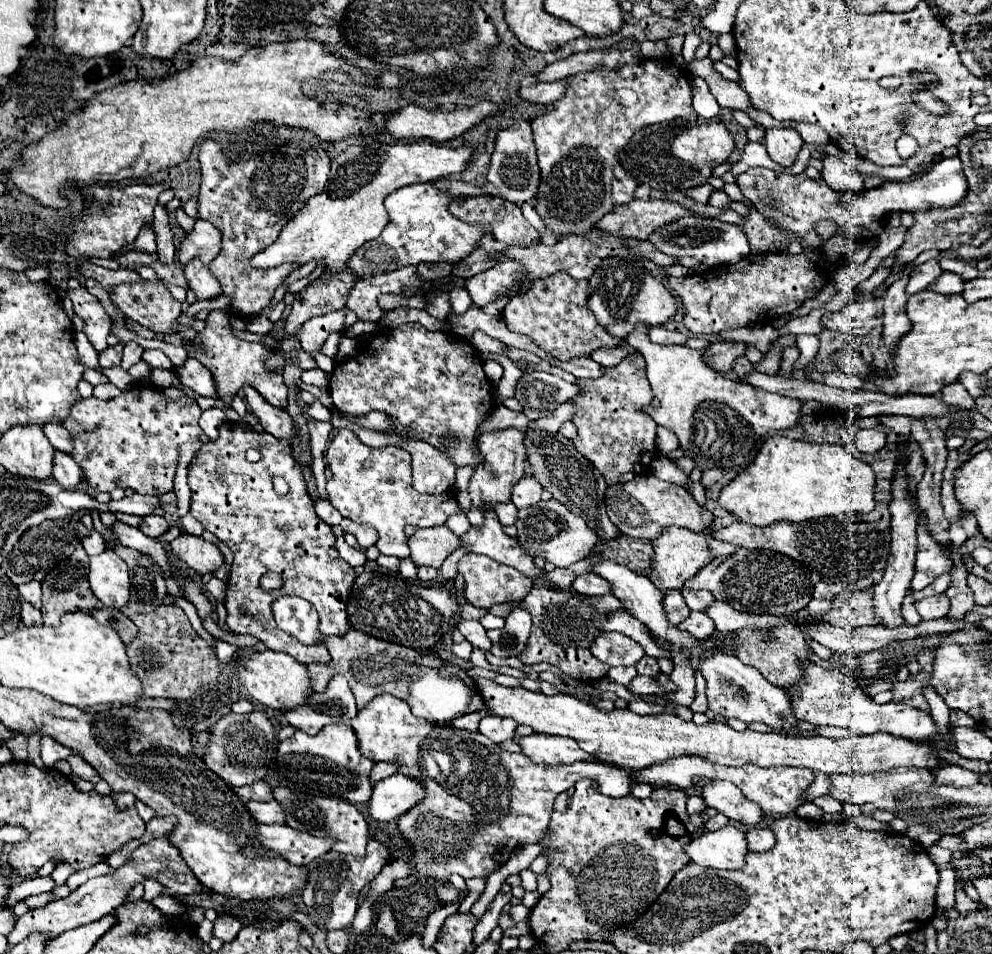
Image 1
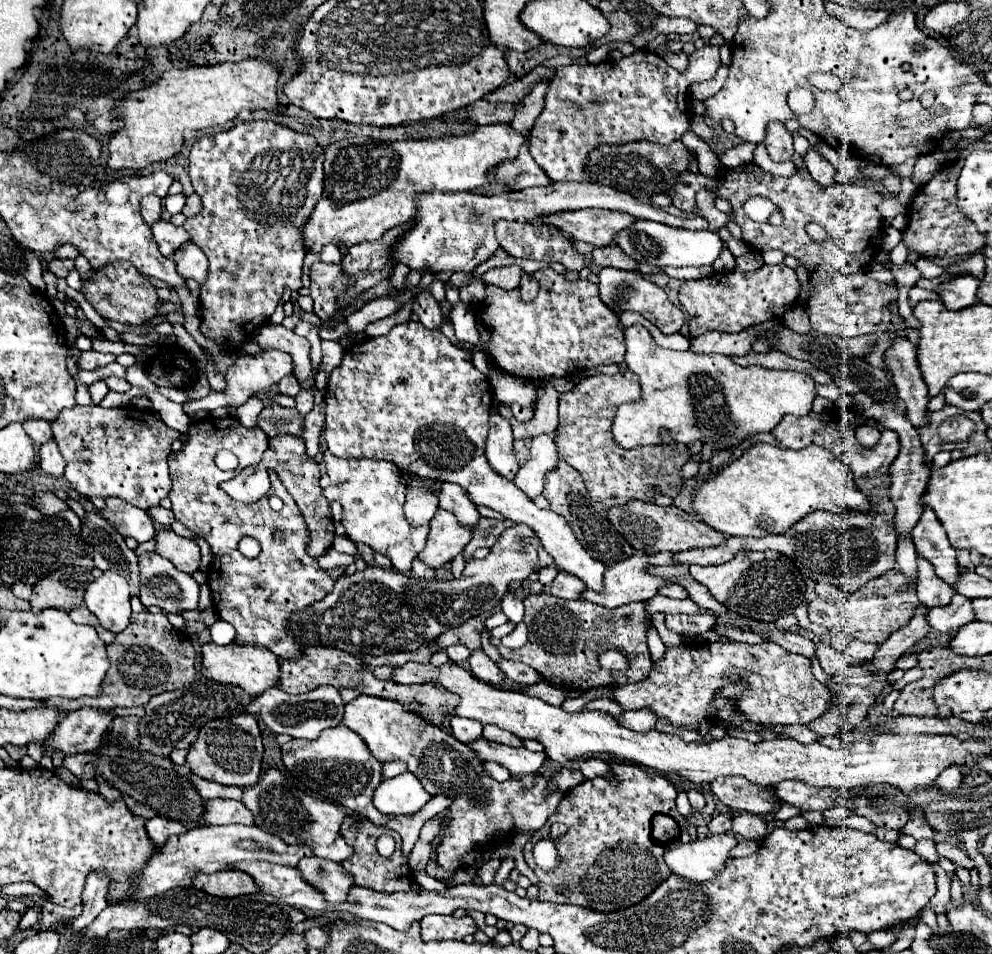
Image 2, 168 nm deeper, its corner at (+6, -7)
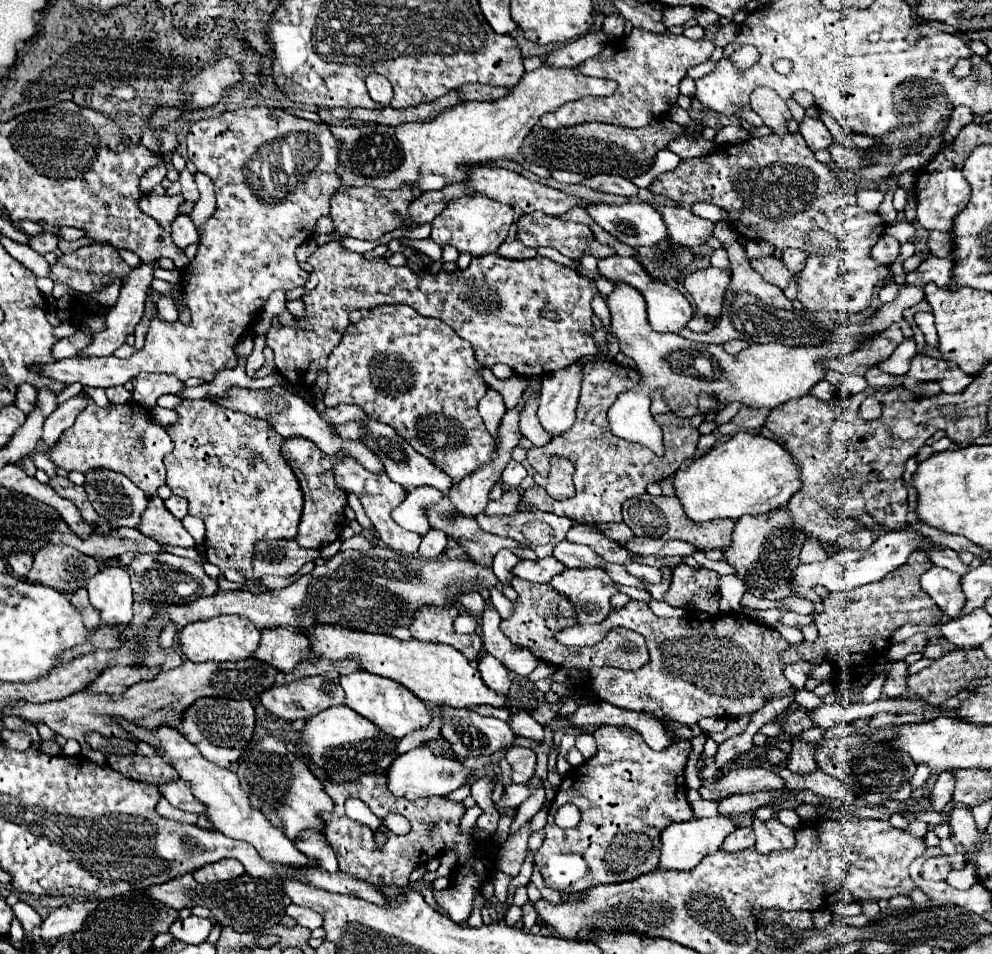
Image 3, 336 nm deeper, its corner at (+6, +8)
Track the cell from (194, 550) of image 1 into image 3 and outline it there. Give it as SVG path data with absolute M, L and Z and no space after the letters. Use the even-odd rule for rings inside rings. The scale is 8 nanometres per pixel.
M158 495L150 497L150 505L144 511L138 531L158 543L164 543L164 545L178 545L178 547L194 547L196 545L192 535L184 529L182 521L172 517L172 513L168 513L164 501Z

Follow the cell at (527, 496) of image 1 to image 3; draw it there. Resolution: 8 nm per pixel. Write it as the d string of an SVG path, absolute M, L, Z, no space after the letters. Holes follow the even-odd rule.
M576 363L542 377L538 419L546 433L560 435L574 423L580 381L582 367Z

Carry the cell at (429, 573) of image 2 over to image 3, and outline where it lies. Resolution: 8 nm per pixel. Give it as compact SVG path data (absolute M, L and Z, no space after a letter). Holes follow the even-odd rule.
M430 529L424 537L422 537L422 543L420 543L420 549L418 549L418 555L424 557L424 559L436 559L444 553L446 549L446 533L444 531L438 531L438 529Z

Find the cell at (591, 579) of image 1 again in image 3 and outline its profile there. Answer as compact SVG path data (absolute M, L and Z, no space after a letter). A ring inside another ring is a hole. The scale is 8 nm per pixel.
M546 557L546 559L538 559L538 561L520 561L516 565L516 569L512 571L516 577L526 579L526 581L534 581L534 583L550 583L554 575L560 575L566 567L554 559L554 557Z

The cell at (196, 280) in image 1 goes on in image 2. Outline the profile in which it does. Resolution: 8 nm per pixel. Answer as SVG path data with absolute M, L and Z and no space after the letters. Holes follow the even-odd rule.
M182 244L174 254L172 260L178 266L178 274L182 278L196 278L200 284L206 280L206 270L208 270L208 260L204 256L204 252L194 244Z

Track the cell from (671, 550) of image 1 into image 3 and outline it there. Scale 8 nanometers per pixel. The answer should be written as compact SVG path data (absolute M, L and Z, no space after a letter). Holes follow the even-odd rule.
M604 567L566 569L552 579L552 587L576 605L578 621L602 623L610 613L610 597L618 593L616 583L604 571Z

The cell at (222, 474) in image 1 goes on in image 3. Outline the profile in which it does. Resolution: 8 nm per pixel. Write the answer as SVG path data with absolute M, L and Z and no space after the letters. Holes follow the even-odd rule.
M202 399L202 401L182 401L182 405L176 407L178 415L180 415L180 421L176 425L170 425L166 427L168 429L168 435L172 437L174 441L174 451L168 453L164 457L164 465L166 465L166 471L168 471L168 487L172 489L174 495L178 497L184 497L188 501L188 515L194 515L194 517L200 517L206 525L206 539L204 539L204 549L206 549L206 559L210 563L214 563L216 567L220 567L220 571L228 571L228 569L234 569L238 573L242 573L246 577L244 581L244 589L242 591L250 591L250 593L264 593L268 591L266 587L262 587L258 583L256 577L252 577L254 573L254 543L260 539L260 541L278 541L278 539L286 539L286 541L294 541L296 535L298 535L298 525L300 525L300 515L302 515L302 505L304 505L304 499L302 499L302 489L292 473L292 469L288 469L288 463L284 461L282 453L280 453L280 443L282 443L282 437L266 423L266 421L256 421L254 417L248 417L240 411L232 411L232 409L226 409L210 399Z

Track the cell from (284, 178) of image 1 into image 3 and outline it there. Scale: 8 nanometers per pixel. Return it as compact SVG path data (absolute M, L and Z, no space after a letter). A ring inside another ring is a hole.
M274 107L226 111L220 117L196 121L190 127L188 157L200 173L212 179L216 191L216 211L202 225L194 263L190 263L182 273L181 288L192 313L192 323L164 323L154 315L144 347L130 359L118 359L114 355L74 357L36 367L36 371L42 371L46 377L62 383L78 381L82 385L102 389L124 385L138 373L168 373L180 381L186 381L188 377L212 381L216 371L236 367L238 359L232 353L232 345L246 335L270 293L276 289L290 291L308 281L308 273L300 269L296 261L296 247L310 239L318 219L330 213L330 197L340 187L340 179L336 177L336 139L332 137L328 125L312 123Z

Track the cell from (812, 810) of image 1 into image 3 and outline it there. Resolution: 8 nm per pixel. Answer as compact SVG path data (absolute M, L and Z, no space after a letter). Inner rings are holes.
M782 809L782 811L778 813L778 819L780 819L786 827L796 827L796 825L800 825L800 817L798 817L796 809Z

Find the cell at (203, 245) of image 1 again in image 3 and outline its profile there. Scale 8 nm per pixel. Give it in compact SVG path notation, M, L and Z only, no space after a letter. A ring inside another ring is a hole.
M142 195L140 199L140 209L154 217L162 227L170 225L176 217L178 217L178 205L184 201L182 195L176 195L176 197L170 197L170 195Z

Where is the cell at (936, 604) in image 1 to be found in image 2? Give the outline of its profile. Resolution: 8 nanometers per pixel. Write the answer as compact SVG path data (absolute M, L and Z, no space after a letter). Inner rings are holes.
M954 594L952 602L948 606L930 608L930 612L928 612L928 624L934 630L946 632L946 634L958 632L964 624L968 624L972 620L976 620L972 600L964 598L960 594Z

